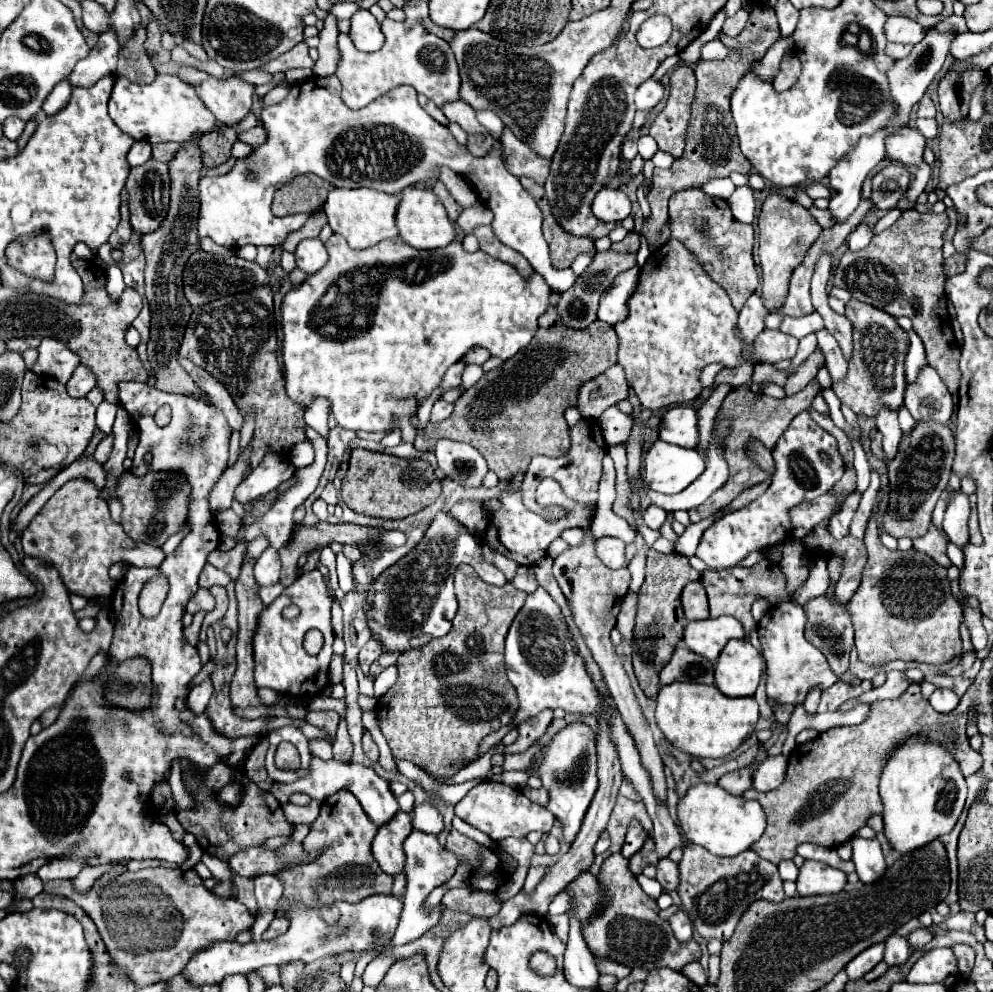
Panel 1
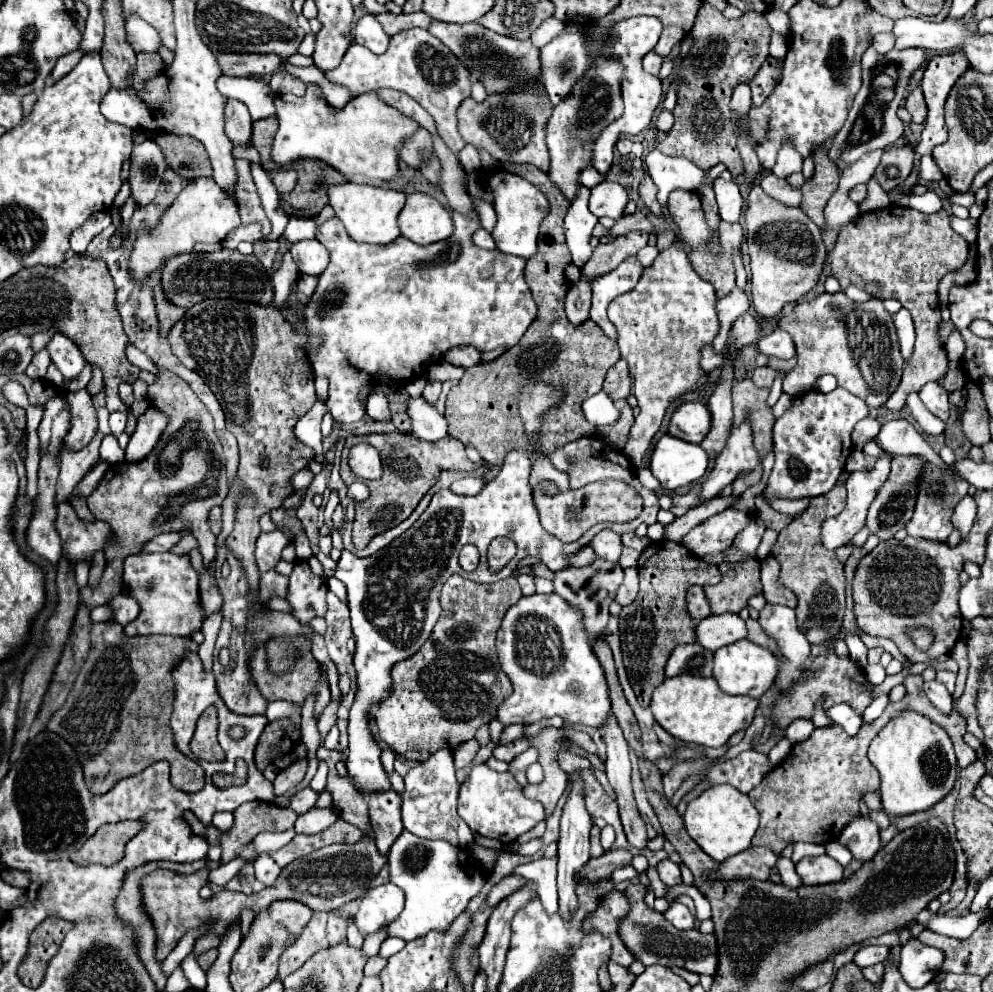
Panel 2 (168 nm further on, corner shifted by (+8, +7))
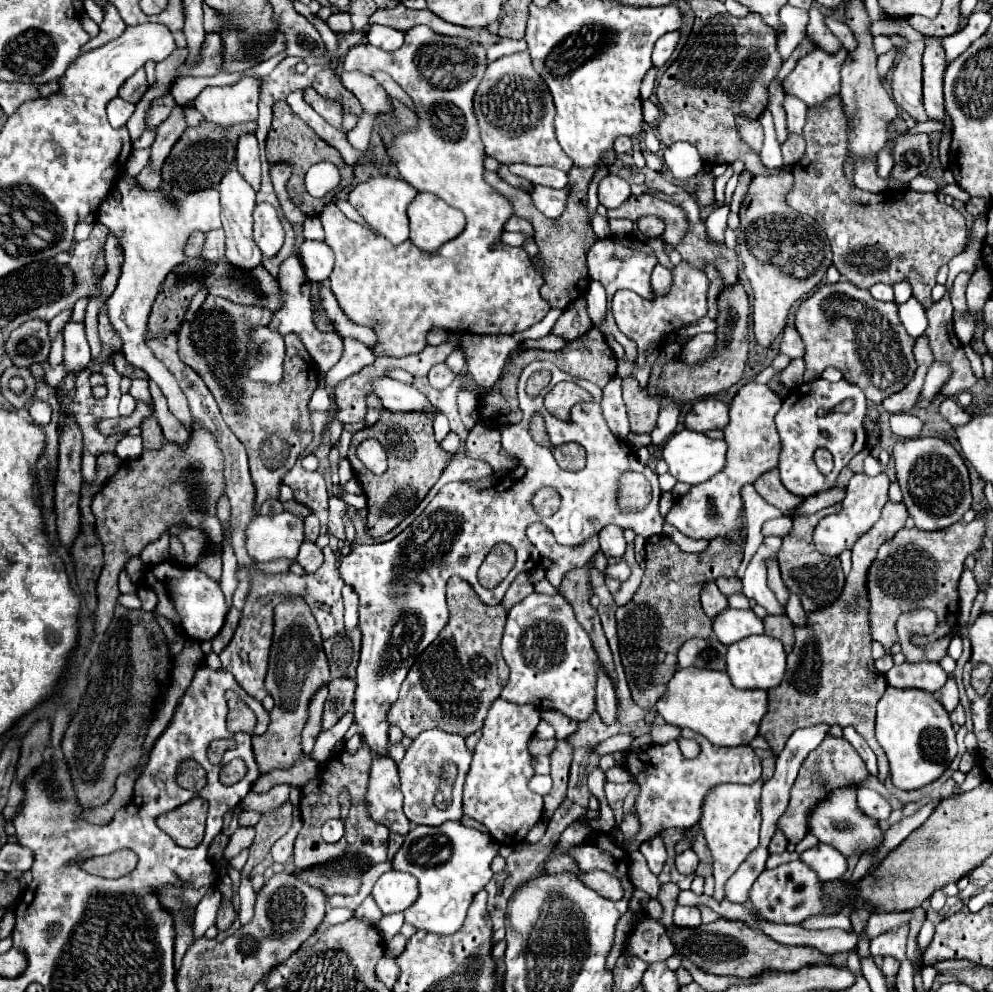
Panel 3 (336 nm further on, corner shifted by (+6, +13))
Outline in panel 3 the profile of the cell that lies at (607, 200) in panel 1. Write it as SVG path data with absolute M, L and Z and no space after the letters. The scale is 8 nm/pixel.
M606 174L598 182L598 200L606 208L618 208L630 198L630 184L616 174Z

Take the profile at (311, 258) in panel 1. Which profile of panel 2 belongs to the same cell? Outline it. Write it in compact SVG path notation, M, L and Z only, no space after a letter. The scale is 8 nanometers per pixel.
M302 240L292 244L292 258L302 274L318 276L328 266L328 250L318 240Z

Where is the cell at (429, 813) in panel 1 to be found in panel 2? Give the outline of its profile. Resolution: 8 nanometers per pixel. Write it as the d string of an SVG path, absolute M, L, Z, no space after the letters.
M438 750L428 760L418 762L404 778L406 794L402 794L402 820L404 828L416 836L434 836L436 840L440 838L452 842L456 848L470 848L474 834L456 812L458 784L454 772L456 768L452 762L452 750Z

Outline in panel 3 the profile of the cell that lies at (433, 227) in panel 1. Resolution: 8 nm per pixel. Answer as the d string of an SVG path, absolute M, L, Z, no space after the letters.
M420 192L414 198L408 208L408 218L410 240L426 254L434 254L442 244L454 240L466 228L466 218L460 210L428 192Z

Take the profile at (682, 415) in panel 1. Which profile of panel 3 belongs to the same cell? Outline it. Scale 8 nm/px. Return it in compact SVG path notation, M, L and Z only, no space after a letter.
M714 396L698 400L692 406L692 410L686 414L684 422L688 430L696 430L696 432L706 432L714 428L722 430L728 424L728 406Z

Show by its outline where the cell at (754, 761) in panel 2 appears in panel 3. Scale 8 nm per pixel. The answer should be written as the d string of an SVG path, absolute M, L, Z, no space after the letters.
M684 728L680 736L694 738L700 744L700 754L696 758L684 758L678 748L678 740L670 740L666 744L650 744L646 750L640 752L630 750L624 758L622 768L626 768L630 778L640 786L634 804L636 816L640 820L640 832L634 838L622 842L622 848L626 848L628 852L638 850L640 844L652 840L654 836L660 836L660 832L668 828L692 828L694 824L698 824L702 816L702 804L710 788L726 782L754 784L762 776L760 758L750 746L714 746L702 734L688 728Z

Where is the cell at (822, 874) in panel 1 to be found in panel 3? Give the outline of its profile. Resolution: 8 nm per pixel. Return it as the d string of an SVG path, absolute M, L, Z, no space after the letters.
M816 844L814 848L808 848L806 852L802 852L800 860L812 866L822 882L838 880L846 872L846 858L828 844Z

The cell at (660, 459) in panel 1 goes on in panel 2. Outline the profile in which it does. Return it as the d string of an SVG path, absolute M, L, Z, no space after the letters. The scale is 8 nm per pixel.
M664 434L652 452L650 472L662 488L678 488L704 476L708 456L698 444L688 444L680 438Z

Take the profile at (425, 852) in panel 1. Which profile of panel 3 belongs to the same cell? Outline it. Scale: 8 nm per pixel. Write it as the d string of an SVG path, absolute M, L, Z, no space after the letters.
M446 822L442 826L414 826L406 838L402 848L398 850L396 858L392 860L392 866L400 872L410 872L412 876L418 878L420 884L420 896L414 902L414 906L410 906L408 910L404 910L406 922L416 926L418 930L428 930L434 934L452 934L458 932L464 924L468 906L472 904L474 896L490 882L492 878L492 870L490 870L490 862L494 860L494 856L498 854L500 844L490 836L490 834L482 834L474 828L466 828L460 822Z

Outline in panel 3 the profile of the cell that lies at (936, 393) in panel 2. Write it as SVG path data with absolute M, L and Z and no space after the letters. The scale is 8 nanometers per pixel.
M944 398L944 400L942 400L942 404L940 404L940 414L942 414L944 420L948 420L954 428L956 428L956 426L964 426L964 424L968 424L968 422L972 420L972 416L970 416L966 410L962 410L952 398Z

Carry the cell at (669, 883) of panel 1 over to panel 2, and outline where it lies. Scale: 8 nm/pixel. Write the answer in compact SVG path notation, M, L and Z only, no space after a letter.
M668 858L662 860L662 862L658 862L656 870L658 870L658 874L660 874L660 880L662 880L666 886L674 886L674 884L680 884L680 882L682 882L678 864L672 862L672 860L668 860Z

